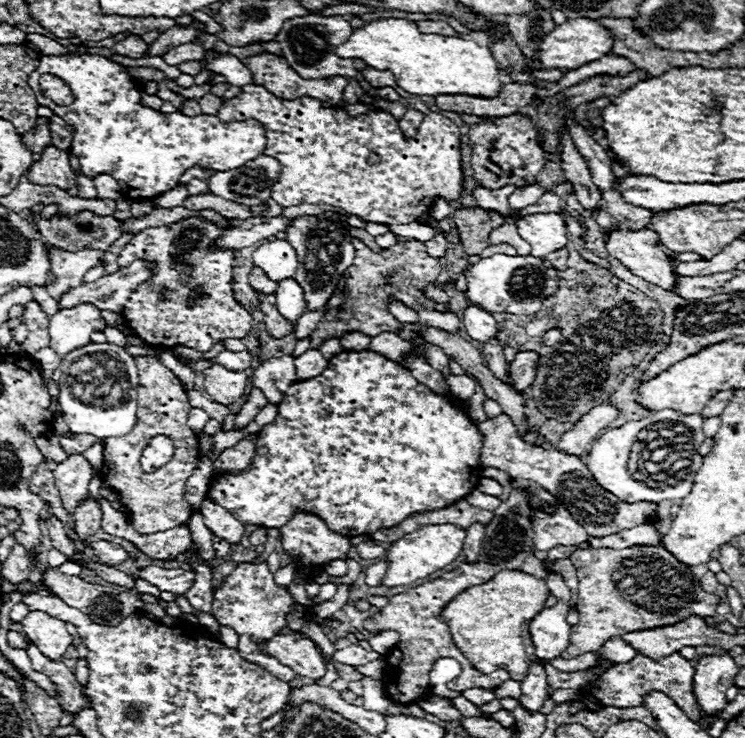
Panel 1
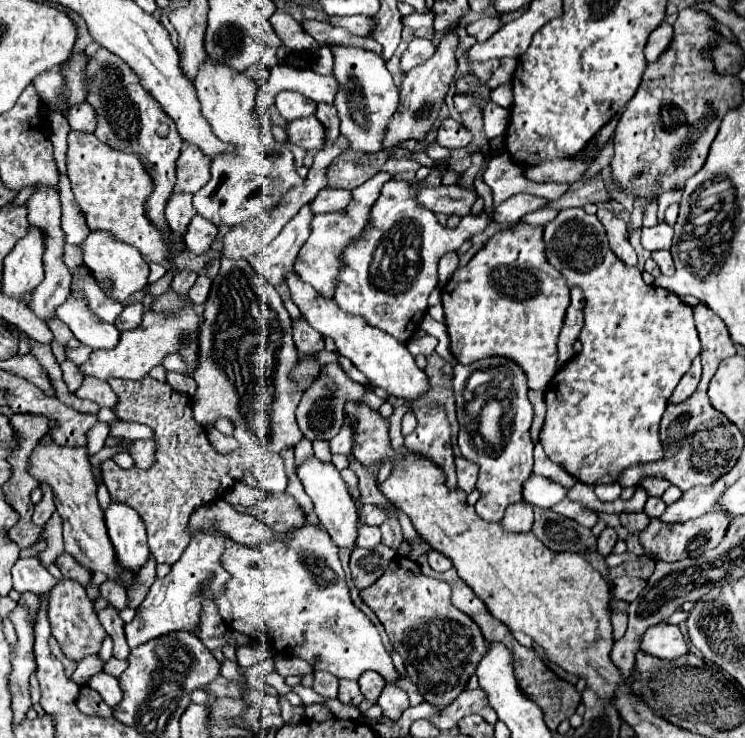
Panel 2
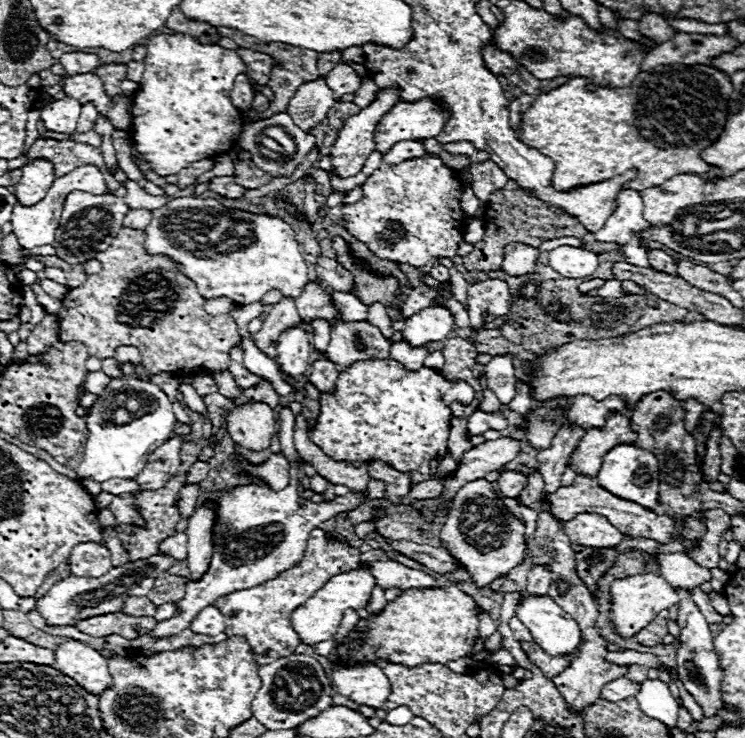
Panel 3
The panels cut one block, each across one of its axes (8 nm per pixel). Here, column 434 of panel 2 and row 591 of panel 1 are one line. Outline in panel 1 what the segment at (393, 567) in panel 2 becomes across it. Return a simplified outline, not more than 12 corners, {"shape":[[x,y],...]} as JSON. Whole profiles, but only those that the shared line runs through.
{"shape":[[660,546],[578,550],[580,622],[560,658],[716,616]]}

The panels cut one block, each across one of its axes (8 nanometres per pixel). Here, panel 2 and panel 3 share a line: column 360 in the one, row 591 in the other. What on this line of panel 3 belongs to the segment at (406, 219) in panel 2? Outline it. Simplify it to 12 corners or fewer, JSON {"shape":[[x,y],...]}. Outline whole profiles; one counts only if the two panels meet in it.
{"shape":[[312,530],[300,564],[216,600],[258,664],[294,654],[292,612],[358,548]]}

